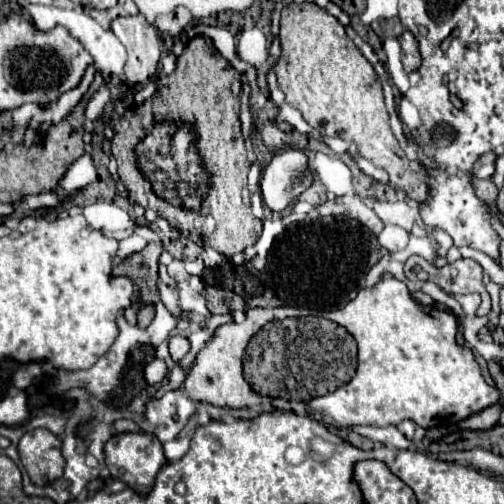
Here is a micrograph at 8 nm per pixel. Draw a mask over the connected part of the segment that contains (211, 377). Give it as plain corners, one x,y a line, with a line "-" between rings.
279,306
277,308
253,308
247,310
247,318
237,324
223,324
215,330
213,338
207,342
207,346
197,354
195,364
189,368
183,380
183,388
187,388
187,394
191,400
201,402
207,400
217,406
231,406
231,408
245,408
253,404
261,404
261,394
253,394
253,388
245,378
241,378
241,358
245,356
245,346
249,344
249,338
267,322
267,320
283,320
287,317
316,316
318,311
305,308

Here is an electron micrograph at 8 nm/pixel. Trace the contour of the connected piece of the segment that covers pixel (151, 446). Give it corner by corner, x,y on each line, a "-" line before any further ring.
123,432
123,434
115,434
105,444
105,464
113,478
125,480
131,488
145,494
153,486
157,470
165,464
165,454
157,436
145,432

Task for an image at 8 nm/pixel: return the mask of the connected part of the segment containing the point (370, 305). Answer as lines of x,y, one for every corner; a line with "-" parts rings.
381,274
373,288
363,288
345,308
324,310
320,316
347,328
359,346
359,366
353,380
341,390
309,402
309,416
323,426
389,426
413,420
429,428
435,418
459,416
465,420
499,402
499,392
485,382
473,352
457,344
457,318
413,300
405,282
393,274

